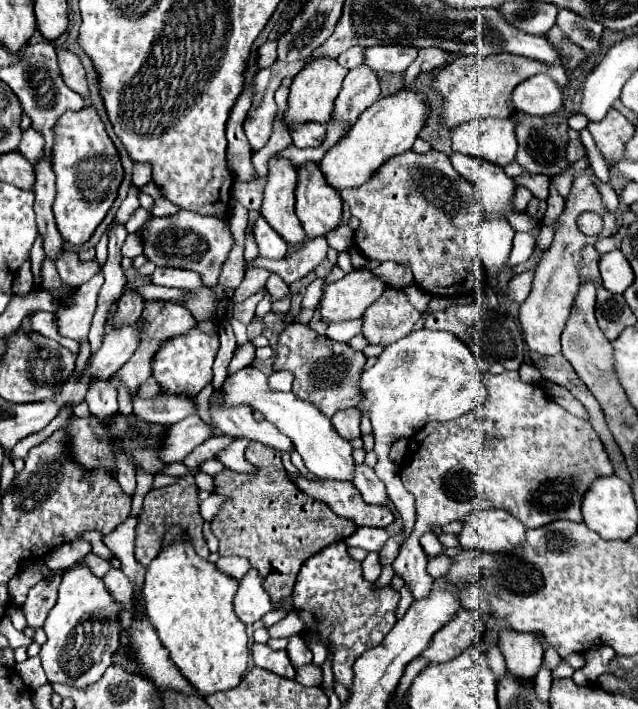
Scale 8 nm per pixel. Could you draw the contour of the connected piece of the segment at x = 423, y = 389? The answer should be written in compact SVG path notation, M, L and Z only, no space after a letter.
M418 329L388 345L378 357L376 365L362 373L360 393L362 401L356 405L356 409L360 411L360 415L368 415L372 423L374 453L378 455L374 471L386 483L390 501L394 503L402 519L402 547L406 537L410 537L410 533L414 531L416 505L414 495L404 489L398 477L398 467L388 459L390 445L400 437L412 437L430 421L450 421L476 409L486 401L488 389L482 383L476 357L460 339L456 339L456 335L448 331Z

